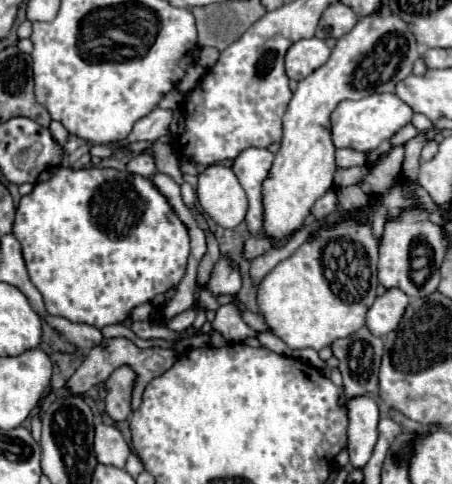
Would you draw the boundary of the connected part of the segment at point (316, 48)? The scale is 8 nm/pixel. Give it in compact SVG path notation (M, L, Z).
M303 38L295 44L285 54L285 70L291 80L303 80L307 78L313 70L323 66L331 54L331 48L319 40L319 38Z

